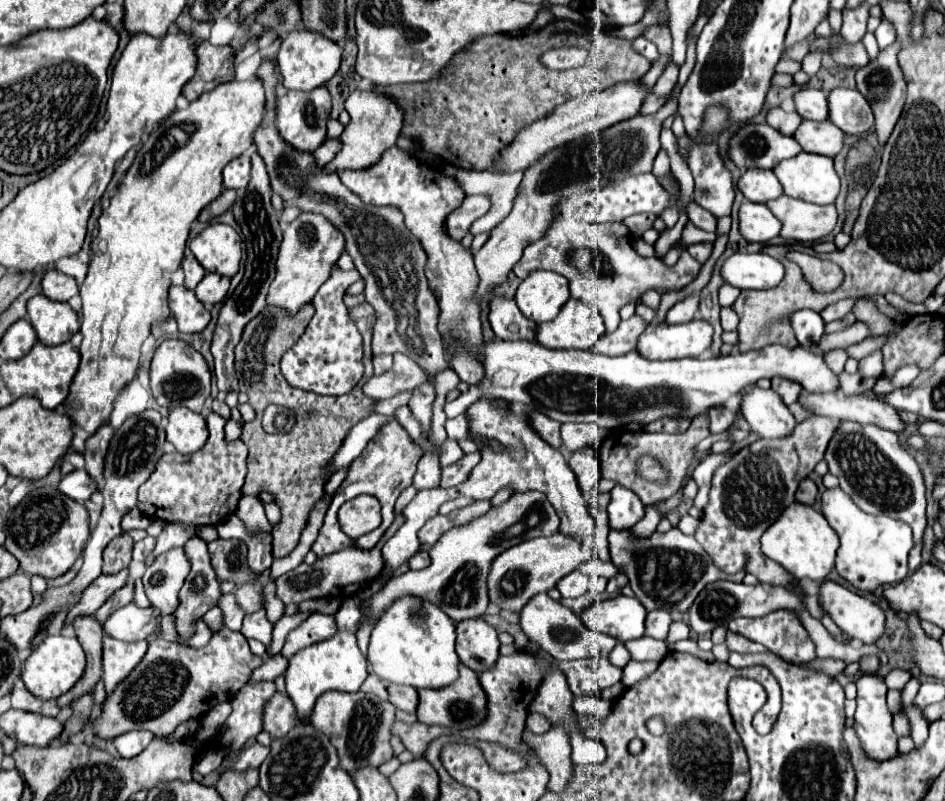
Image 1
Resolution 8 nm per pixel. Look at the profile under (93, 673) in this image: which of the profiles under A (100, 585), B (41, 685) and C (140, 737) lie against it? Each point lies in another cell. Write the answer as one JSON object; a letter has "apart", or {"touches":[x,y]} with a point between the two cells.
{"A":{"touches":[81,615]},"B":{"touches":[83,668]},"C":"apart"}

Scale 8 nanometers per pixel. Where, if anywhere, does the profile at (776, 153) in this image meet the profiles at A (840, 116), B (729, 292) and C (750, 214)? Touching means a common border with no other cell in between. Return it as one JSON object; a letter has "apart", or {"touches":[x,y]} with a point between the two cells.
{"A":"apart","B":"apart","C":"apart"}

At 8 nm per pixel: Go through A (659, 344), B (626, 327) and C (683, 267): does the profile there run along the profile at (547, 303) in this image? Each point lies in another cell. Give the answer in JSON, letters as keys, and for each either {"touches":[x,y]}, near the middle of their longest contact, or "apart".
{"A":"apart","B":"apart","C":{"touches":[555,273]}}

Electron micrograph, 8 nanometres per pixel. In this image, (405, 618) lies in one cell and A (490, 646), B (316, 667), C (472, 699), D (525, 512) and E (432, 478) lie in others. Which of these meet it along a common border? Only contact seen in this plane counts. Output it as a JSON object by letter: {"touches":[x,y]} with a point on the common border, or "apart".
{"A":{"touches":[454,643]},"B":{"touches":[368,663]},"C":{"touches":[447,684]},"D":{"touches":[420,598]},"E":"apart"}

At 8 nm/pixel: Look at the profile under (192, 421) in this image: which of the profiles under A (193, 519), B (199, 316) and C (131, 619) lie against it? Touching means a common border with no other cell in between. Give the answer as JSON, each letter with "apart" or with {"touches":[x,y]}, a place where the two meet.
{"A":{"touches":[198,449]},"B":"apart","C":"apart"}

